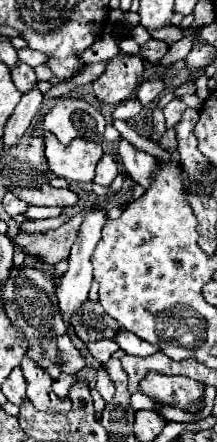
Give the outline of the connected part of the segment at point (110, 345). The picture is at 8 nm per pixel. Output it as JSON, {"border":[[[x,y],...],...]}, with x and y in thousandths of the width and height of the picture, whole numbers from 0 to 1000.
{"border":[[[456,769],[456,774],[410,774],[401,792],[438,814],[493,819],[521,805],[521,796],[548,792],[548,783],[539,783],[530,769]]]}

